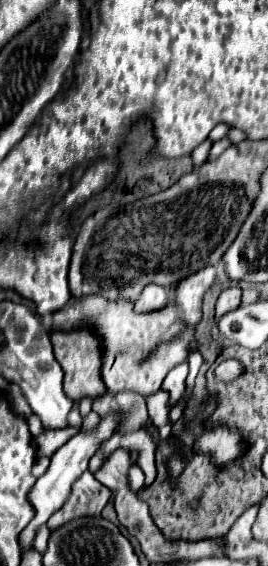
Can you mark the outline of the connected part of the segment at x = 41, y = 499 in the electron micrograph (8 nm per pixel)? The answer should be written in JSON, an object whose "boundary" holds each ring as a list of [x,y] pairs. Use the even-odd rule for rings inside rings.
{"boundary":[[[107,414],[107,418],[101,418],[101,422],[93,428],[93,430],[81,430],[79,434],[75,434],[67,444],[63,444],[53,456],[51,456],[51,464],[47,468],[47,472],[37,480],[37,484],[33,486],[31,494],[29,494],[29,502],[35,506],[35,518],[31,520],[31,524],[21,532],[19,536],[19,542],[21,542],[21,550],[29,550],[33,546],[33,536],[35,536],[35,530],[45,524],[49,520],[49,516],[53,512],[57,512],[65,500],[69,498],[69,492],[71,492],[71,484],[87,470],[87,464],[91,460],[91,456],[99,450],[99,446],[109,440],[121,426],[121,416],[119,414]]]}

